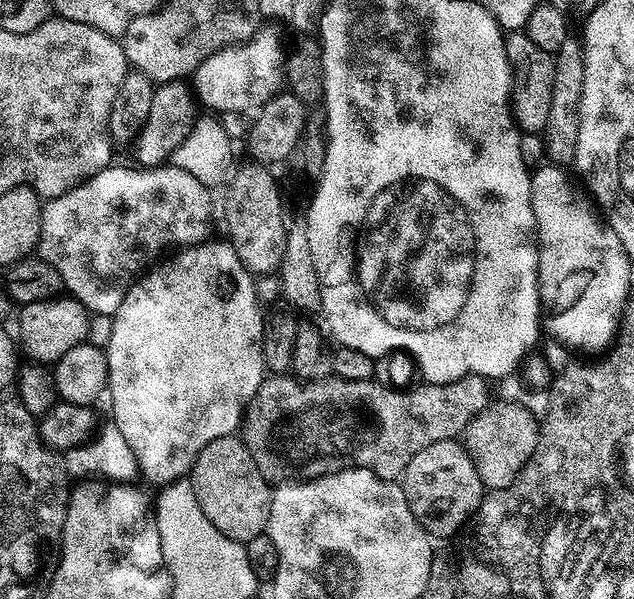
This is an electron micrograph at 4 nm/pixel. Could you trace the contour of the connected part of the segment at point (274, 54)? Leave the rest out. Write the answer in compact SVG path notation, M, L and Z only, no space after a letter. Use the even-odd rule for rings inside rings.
M263 27L255 30L249 39L218 49L196 67L190 86L197 100L212 110L209 112L255 112L285 86L286 46L274 28Z

